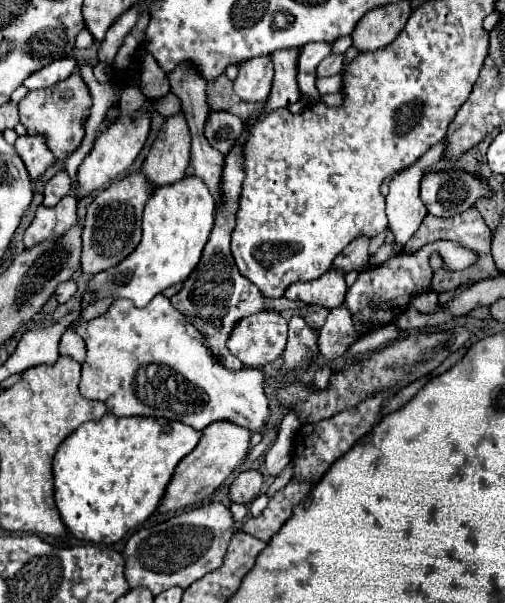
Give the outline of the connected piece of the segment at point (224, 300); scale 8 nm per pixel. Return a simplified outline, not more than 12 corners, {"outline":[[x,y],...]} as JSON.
{"outline":[[241,144],[225,156],[223,210],[203,256],[171,304],[227,370],[243,364],[225,340],[265,306],[229,250]]}

